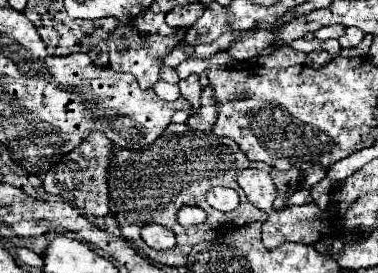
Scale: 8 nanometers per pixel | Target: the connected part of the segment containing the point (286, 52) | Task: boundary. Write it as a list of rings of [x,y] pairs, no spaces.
[[[280,47],[278,51],[274,51],[268,57],[258,57],[258,65],[266,67],[266,69],[282,69],[282,67],[292,67],[292,65],[302,65],[306,59],[306,53],[302,51],[294,51],[290,47]]]

